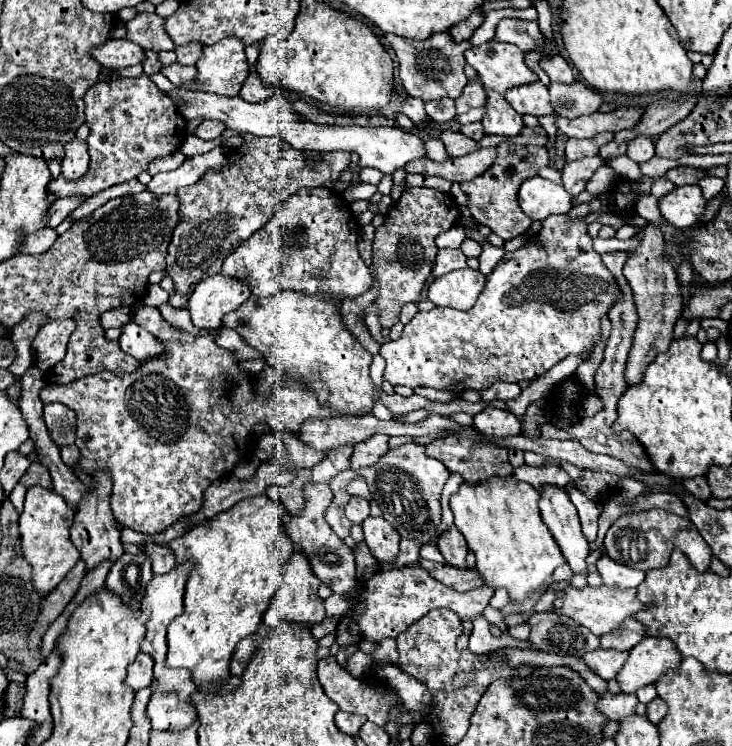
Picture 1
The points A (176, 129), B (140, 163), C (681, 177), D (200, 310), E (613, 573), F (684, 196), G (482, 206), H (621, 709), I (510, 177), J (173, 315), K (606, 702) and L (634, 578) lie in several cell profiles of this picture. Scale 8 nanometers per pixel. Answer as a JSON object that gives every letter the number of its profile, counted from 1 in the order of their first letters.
{"A":1,"B":1,"C":2,"D":3,"E":4,"F":5,"G":6,"H":7,"I":6,"J":8,"K":7,"L":4}

